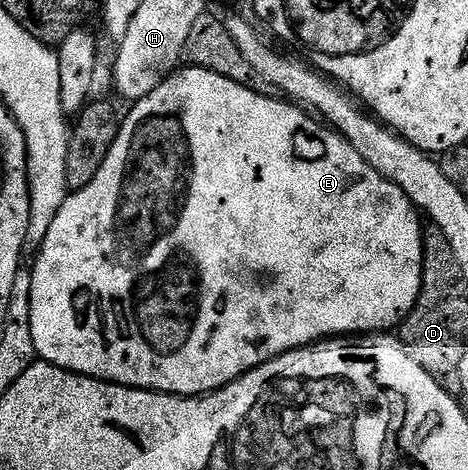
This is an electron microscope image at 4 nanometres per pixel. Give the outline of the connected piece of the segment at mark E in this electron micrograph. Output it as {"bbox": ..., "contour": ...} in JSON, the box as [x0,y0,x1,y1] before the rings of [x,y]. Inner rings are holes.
{"bbox":[30,66,424,396],"contour":[[[182,66],[170,73],[156,90],[152,90],[144,99],[137,101],[130,113],[125,113],[118,129],[118,137],[108,154],[104,158],[104,166],[96,170],[96,178],[88,182],[88,186],[71,191],[66,197],[64,206],[60,206],[60,214],[48,226],[48,234],[42,243],[41,252],[37,253],[35,264],[32,264],[30,277],[32,278],[32,298],[30,299],[30,313],[32,314],[32,342],[35,353],[45,363],[54,364],[57,368],[63,368],[69,372],[76,372],[79,376],[92,376],[96,380],[106,380],[109,384],[123,384],[126,388],[144,388],[147,392],[169,392],[175,396],[205,396],[208,392],[231,384],[245,372],[259,368],[262,364],[291,352],[297,348],[305,348],[308,344],[316,344],[319,340],[345,336],[347,334],[369,334],[390,330],[393,326],[401,325],[406,319],[407,312],[414,309],[418,295],[422,293],[422,258],[424,255],[424,243],[422,244],[422,224],[420,213],[414,203],[392,182],[388,182],[356,150],[347,140],[338,135],[333,128],[319,122],[309,111],[303,110],[297,103],[287,102],[282,98],[263,96],[261,91],[245,84],[238,84],[234,80],[224,78],[207,68],[195,68]]]}

